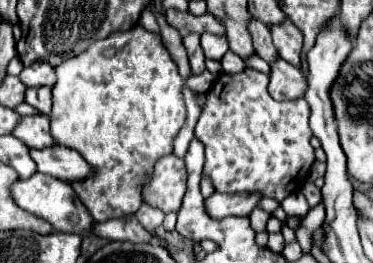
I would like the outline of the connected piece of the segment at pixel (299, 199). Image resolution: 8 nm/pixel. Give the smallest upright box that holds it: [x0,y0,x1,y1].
[281,191,310,217]

